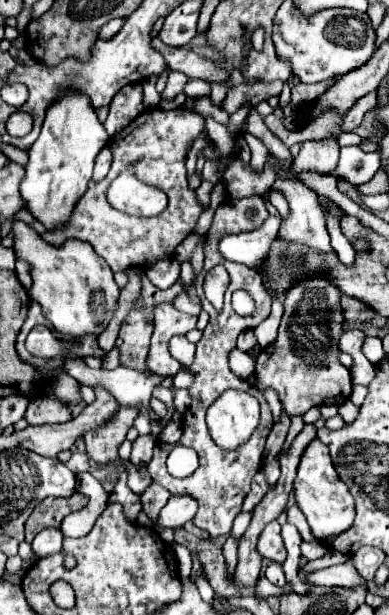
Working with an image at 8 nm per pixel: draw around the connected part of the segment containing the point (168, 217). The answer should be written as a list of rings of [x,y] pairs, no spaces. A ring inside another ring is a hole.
[[[122,134],[116,136],[114,142],[110,140],[110,150],[114,150],[116,156],[114,156],[114,162],[112,162],[112,168],[110,168],[108,176],[104,180],[100,180],[100,182],[90,182],[90,188],[84,194],[84,198],[78,202],[78,206],[74,208],[74,214],[72,214],[70,222],[62,230],[42,232],[42,238],[48,240],[50,244],[54,244],[56,248],[62,246],[70,238],[86,240],[96,250],[96,254],[102,256],[108,262],[108,266],[114,272],[124,272],[124,270],[128,270],[134,264],[150,266],[150,264],[154,264],[158,260],[172,258],[176,248],[178,248],[178,244],[194,230],[196,220],[198,220],[198,216],[204,210],[200,206],[198,198],[196,198],[196,192],[190,190],[190,186],[186,182],[186,172],[182,172],[182,168],[176,168],[176,166],[172,170],[164,170],[162,172],[158,164],[148,166],[152,170],[146,170],[146,156],[142,156],[140,162],[138,162],[138,158],[134,160],[134,156],[122,156],[122,152],[128,152],[128,150],[124,150]],[[118,138],[120,138],[120,142],[118,142]],[[132,162],[136,162],[136,176],[142,182],[160,188],[168,196],[168,206],[166,206],[166,210],[162,214],[152,216],[152,218],[141,218],[122,214],[122,212],[114,210],[108,204],[106,190],[108,190],[110,180],[114,180],[118,176],[118,172],[122,172]]]

